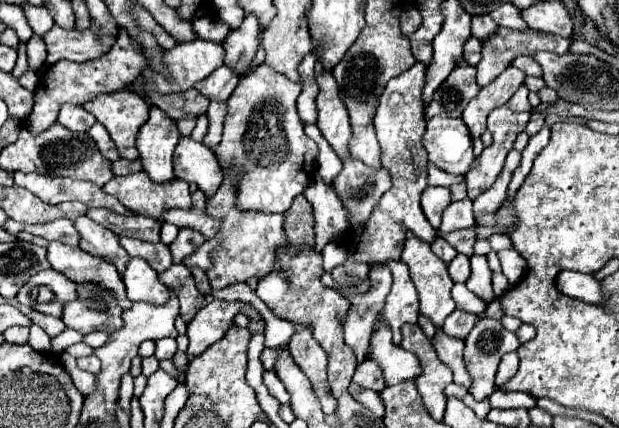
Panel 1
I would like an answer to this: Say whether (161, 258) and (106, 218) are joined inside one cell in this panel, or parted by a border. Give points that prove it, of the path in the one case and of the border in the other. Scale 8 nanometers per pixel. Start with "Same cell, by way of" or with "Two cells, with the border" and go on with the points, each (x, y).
Two cells, with the border (120, 237), (126, 236), (127, 238), (136, 238), (139, 240), (144, 240), (145, 242), (152, 243), (159, 243), (161, 241)

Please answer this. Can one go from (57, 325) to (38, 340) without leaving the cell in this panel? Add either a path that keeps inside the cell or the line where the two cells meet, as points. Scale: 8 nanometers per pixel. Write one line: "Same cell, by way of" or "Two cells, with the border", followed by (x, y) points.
Two cells, with the border (35, 324), (37, 326), (40, 326), (50, 336), (51, 339)

